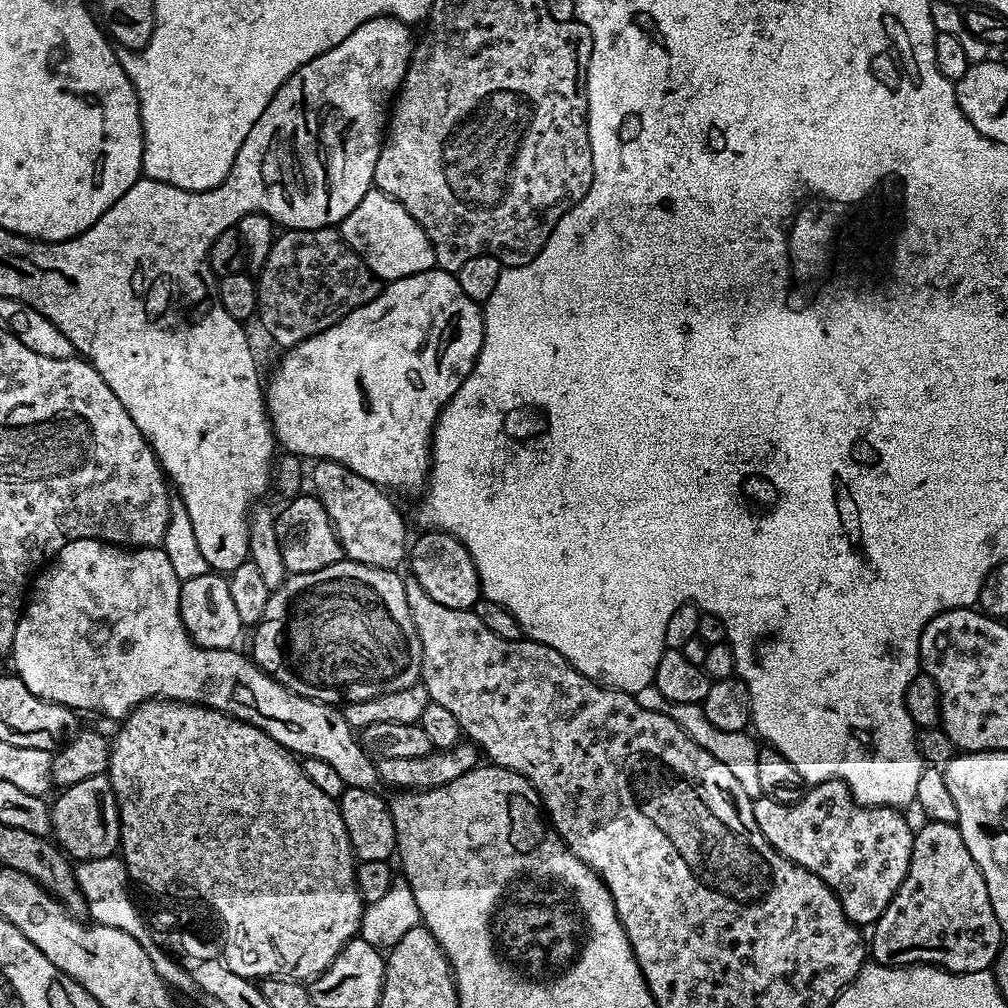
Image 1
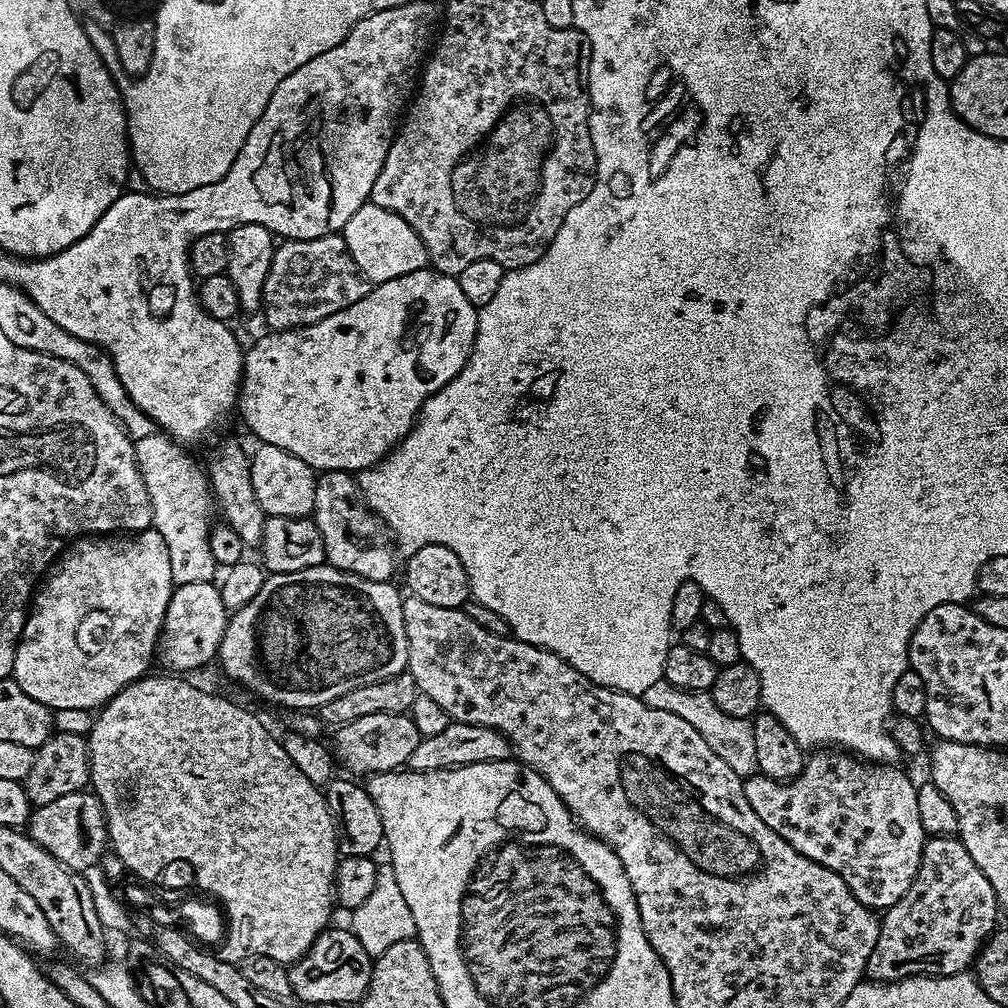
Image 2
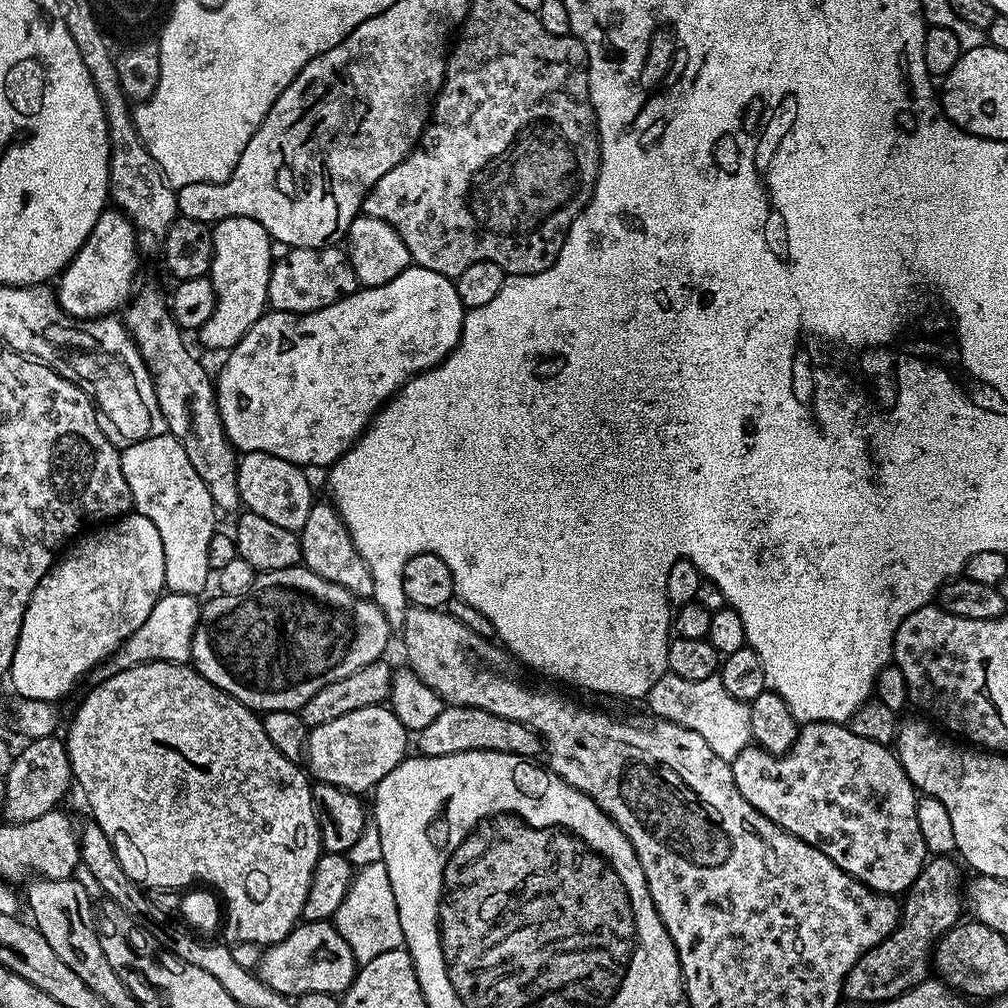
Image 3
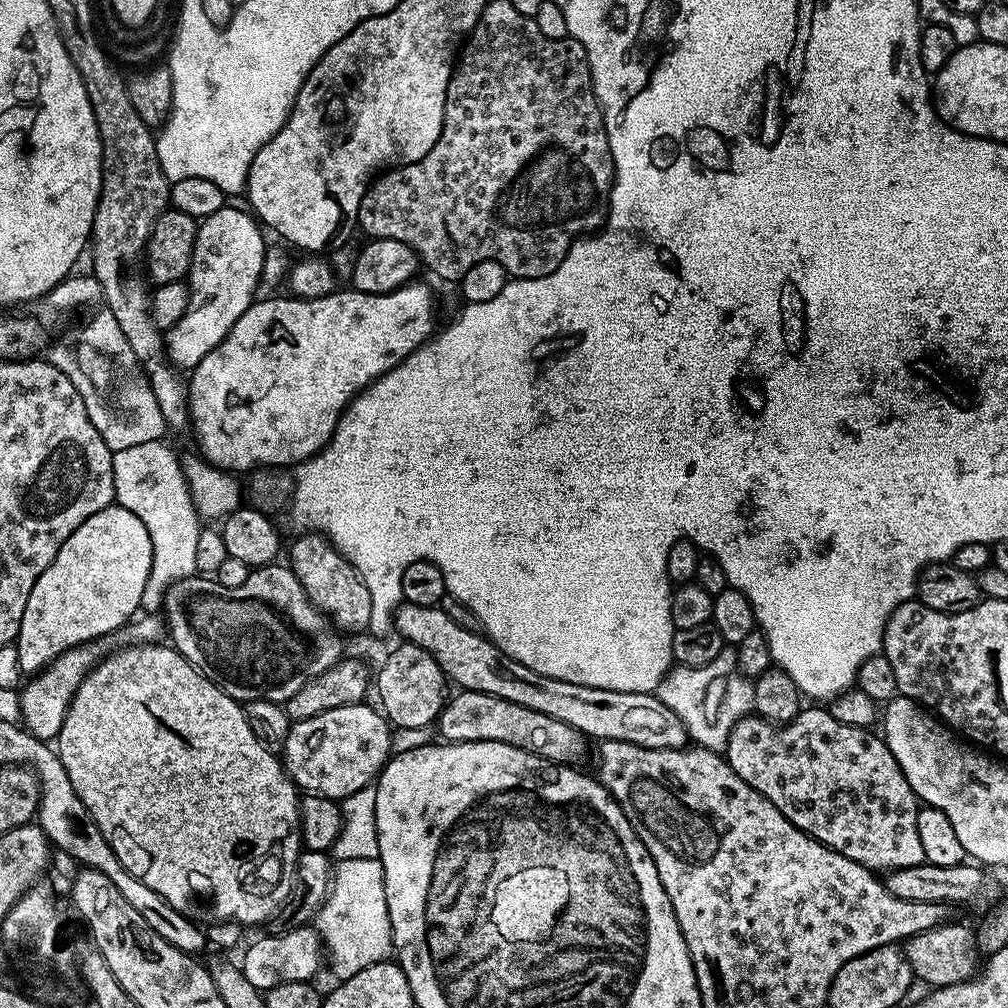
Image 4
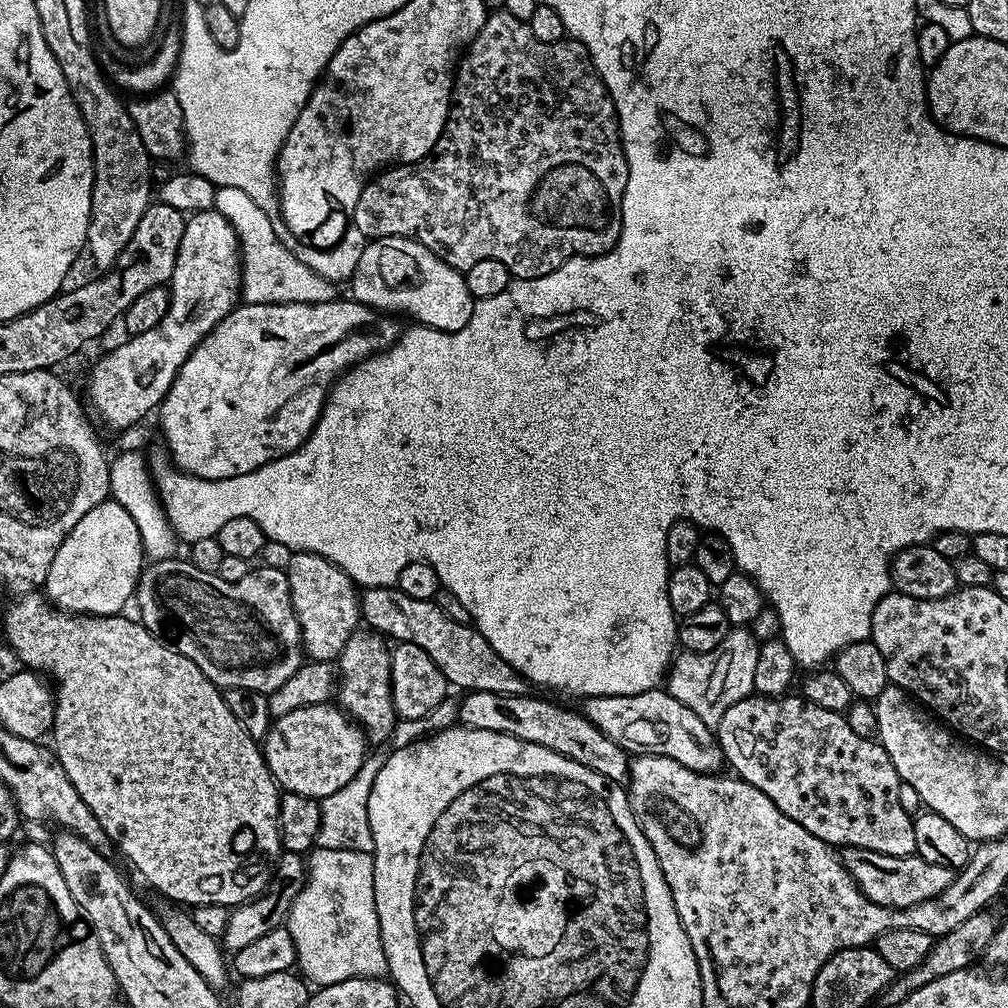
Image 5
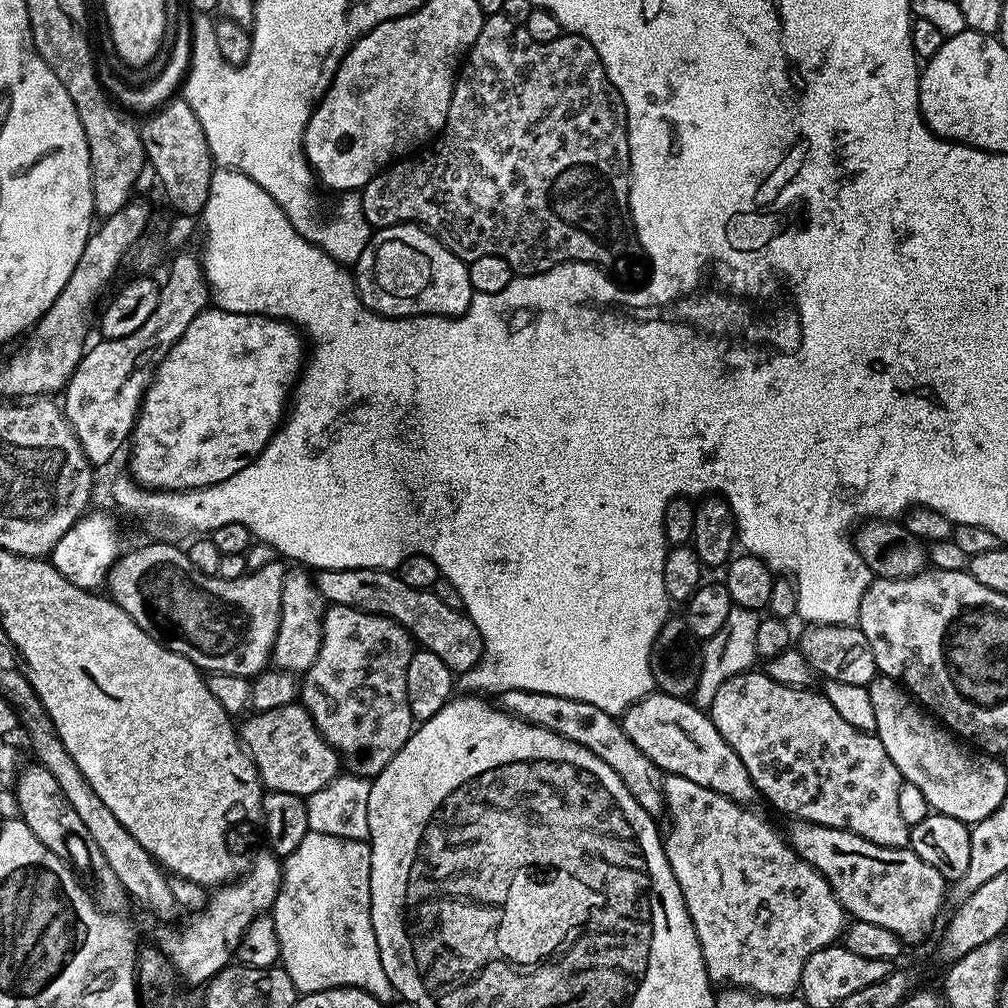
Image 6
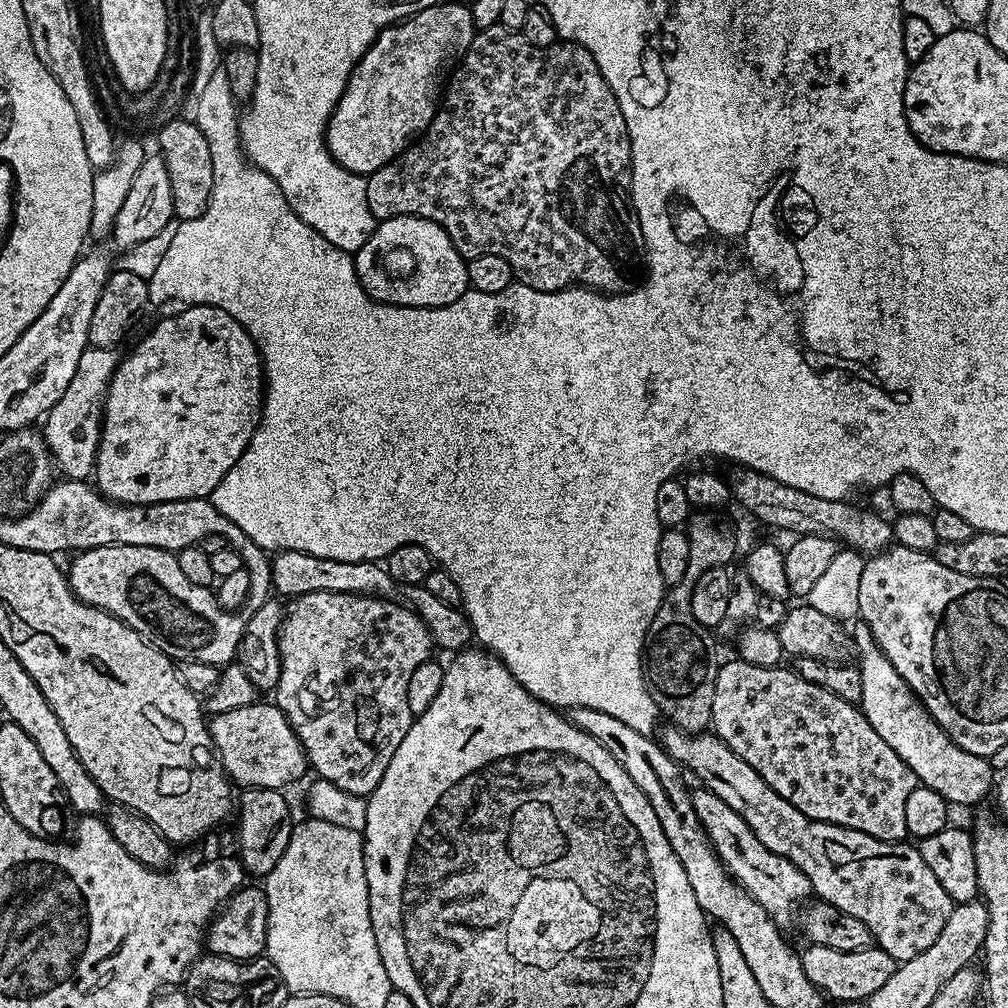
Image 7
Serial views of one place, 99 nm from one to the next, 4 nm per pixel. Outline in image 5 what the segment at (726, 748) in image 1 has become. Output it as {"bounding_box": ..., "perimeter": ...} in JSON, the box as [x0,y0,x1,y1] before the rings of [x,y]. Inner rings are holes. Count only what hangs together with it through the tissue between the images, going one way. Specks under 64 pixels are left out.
{"bounding_box":[666,626,759,730],"perimeter":[[[736,626],[729,630],[722,642],[718,642],[718,646],[714,646],[714,650],[681,651],[671,661],[666,673],[666,691],[678,698],[682,706],[690,706],[708,728],[715,730],[722,722],[722,714],[726,714],[734,702],[742,702],[753,695],[759,648],[756,637],[747,627]]]}

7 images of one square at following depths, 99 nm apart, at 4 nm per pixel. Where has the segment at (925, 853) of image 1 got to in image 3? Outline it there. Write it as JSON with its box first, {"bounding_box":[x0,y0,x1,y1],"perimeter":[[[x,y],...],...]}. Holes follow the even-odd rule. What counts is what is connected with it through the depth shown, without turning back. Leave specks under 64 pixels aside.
{"bounding_box":[842,856,962,1006],"perimeter":[[[932,856],[925,863],[919,878],[907,893],[908,901],[903,901],[899,924],[887,938],[878,942],[878,946],[874,946],[866,954],[862,954],[858,962],[854,962],[850,974],[844,980],[842,996],[845,1001],[879,1006],[929,979],[930,961],[933,959],[937,940],[962,920],[961,865],[953,860],[948,856]]]}

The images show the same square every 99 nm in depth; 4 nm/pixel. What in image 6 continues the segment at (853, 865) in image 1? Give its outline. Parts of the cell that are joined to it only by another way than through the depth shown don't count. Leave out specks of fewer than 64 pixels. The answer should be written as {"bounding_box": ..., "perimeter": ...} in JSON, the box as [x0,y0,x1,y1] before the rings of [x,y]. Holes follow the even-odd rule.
{"bounding_box":[710,670,910,848],"perimeter":[[[749,670],[727,680],[718,690],[718,694],[714,694],[710,705],[710,715],[714,726],[718,726],[718,734],[722,734],[722,738],[726,738],[726,742],[732,747],[734,754],[738,754],[738,758],[742,758],[742,766],[746,766],[757,793],[761,797],[765,796],[778,811],[785,812],[786,815],[792,816],[791,818],[796,820],[807,820],[810,824],[821,824],[827,828],[844,828],[878,846],[886,846],[887,848],[909,847],[910,824],[909,821],[904,821],[904,812],[900,809],[902,777],[898,766],[894,766],[890,754],[886,754],[880,739],[871,731],[863,732],[862,729],[855,728],[826,697],[819,696],[818,693],[812,692],[813,690],[808,688],[791,688],[782,682],[774,682],[774,678],[770,678],[767,671],[756,671]]]}

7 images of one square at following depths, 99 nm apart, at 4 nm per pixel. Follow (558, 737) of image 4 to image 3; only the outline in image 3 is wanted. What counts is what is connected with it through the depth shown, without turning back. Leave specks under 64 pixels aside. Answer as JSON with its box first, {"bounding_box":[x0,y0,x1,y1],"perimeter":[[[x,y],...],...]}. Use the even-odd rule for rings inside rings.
{"bounding_box":[418,704,542,758],"perimeter":[[[449,704],[418,734],[421,756],[445,756],[446,754],[462,754],[470,750],[490,750],[505,752],[525,758],[536,758],[541,755],[542,741],[533,728],[522,722],[514,722],[510,718],[502,718],[492,714],[490,710],[478,710],[470,706]]]}

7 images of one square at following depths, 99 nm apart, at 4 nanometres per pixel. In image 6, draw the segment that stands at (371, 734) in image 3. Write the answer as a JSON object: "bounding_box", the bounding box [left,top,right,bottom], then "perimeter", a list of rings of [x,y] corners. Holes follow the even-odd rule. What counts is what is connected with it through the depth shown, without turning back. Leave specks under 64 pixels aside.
{"bounding_box":[238,702,341,797],"perimeter":[[[299,702],[252,714],[244,725],[239,725],[238,735],[255,762],[265,789],[307,797],[322,790],[341,771],[338,753],[324,741],[316,723]]]}

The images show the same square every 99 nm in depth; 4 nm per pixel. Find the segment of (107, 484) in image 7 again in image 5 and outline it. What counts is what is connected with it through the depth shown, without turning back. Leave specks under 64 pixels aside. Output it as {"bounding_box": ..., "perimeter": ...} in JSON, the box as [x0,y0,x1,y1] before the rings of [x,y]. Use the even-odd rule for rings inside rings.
{"bounding_box":[158,298,401,480],"perimeter":[[[337,298],[318,302],[317,304],[307,304],[306,302],[290,302],[289,304],[245,304],[233,308],[218,326],[210,334],[202,338],[202,342],[196,344],[196,349],[182,362],[180,372],[174,378],[170,386],[168,395],[160,403],[158,417],[160,416],[160,428],[164,431],[166,451],[172,458],[173,464],[182,472],[187,472],[189,476],[197,476],[203,480],[221,480],[222,478],[234,478],[238,474],[250,474],[262,466],[266,466],[272,460],[282,458],[294,450],[298,450],[306,442],[306,438],[314,430],[318,418],[324,409],[324,403],[328,401],[328,391],[332,385],[344,375],[350,368],[376,355],[377,352],[390,347],[400,335],[401,325],[396,325],[391,315],[377,315],[373,309],[365,304],[351,298]]]}

